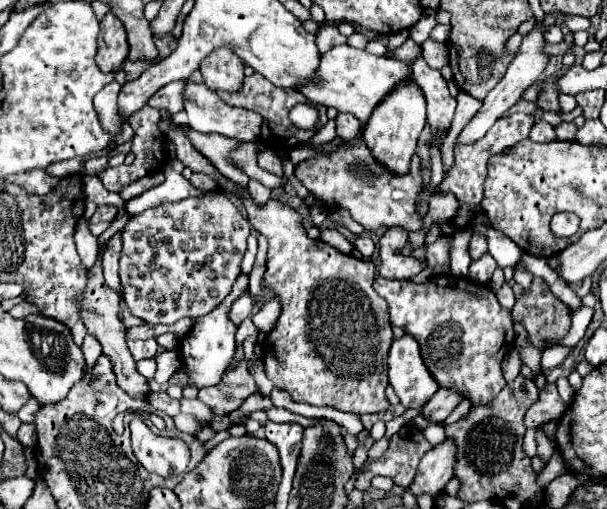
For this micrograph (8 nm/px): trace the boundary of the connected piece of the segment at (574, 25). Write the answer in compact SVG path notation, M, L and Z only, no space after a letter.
M561 16L561 22L565 22L569 26L569 30L577 32L577 30L589 30L589 20L587 18L581 18L581 16Z

